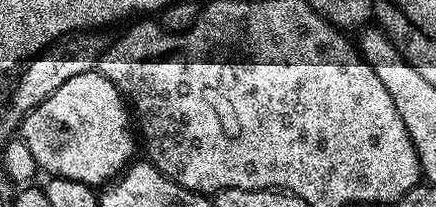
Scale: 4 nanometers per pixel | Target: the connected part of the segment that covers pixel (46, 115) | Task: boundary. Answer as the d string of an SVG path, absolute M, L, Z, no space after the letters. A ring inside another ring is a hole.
M97 69L70 77L24 118L18 131L26 145L30 145L41 172L89 185L104 185L133 162L131 126L130 108L124 96Z

